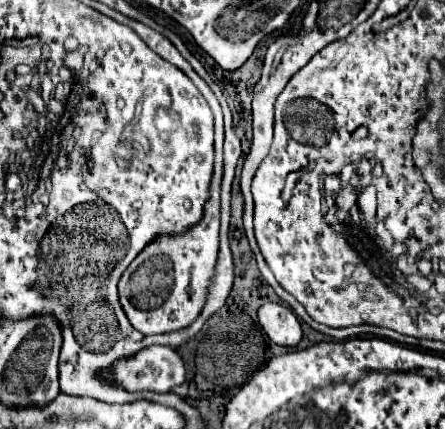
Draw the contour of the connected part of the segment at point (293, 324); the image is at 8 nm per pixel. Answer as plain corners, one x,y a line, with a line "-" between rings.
264,303
258,309
258,321
266,335
284,347
294,347
302,339
302,329
296,315
280,303

